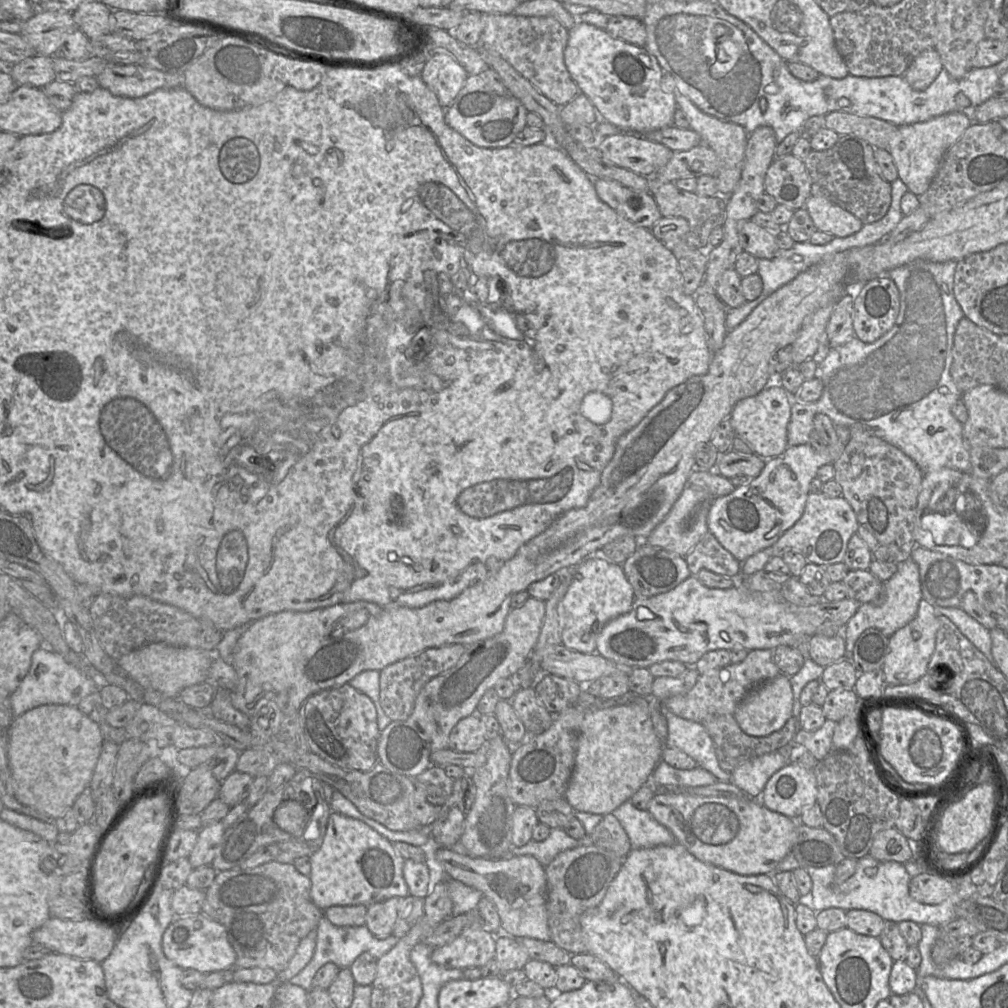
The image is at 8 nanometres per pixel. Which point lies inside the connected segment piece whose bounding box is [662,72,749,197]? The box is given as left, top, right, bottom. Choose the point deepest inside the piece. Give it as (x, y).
(728, 140)

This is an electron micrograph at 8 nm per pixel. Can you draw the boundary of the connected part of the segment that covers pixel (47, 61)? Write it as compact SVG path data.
M35 54L11 66L3 67L9 67L9 72L17 85L29 85L37 88L43 88L45 85L55 80L53 57L51 56Z

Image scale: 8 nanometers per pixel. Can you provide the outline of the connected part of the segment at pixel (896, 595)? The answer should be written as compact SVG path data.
M908 558L898 564L895 574L884 582L884 591L881 599L873 603L861 604L843 628L845 640L844 659L852 662L854 644L860 634L866 629L876 628L889 638L897 630L907 625L916 616L921 599L922 592L918 565L911 558Z

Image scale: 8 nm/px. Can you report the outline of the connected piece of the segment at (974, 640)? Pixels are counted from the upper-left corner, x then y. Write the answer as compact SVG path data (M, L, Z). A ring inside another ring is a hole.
M934 606L935 616L946 616L959 631L990 661L994 662L991 652L990 630L969 616L961 607Z

